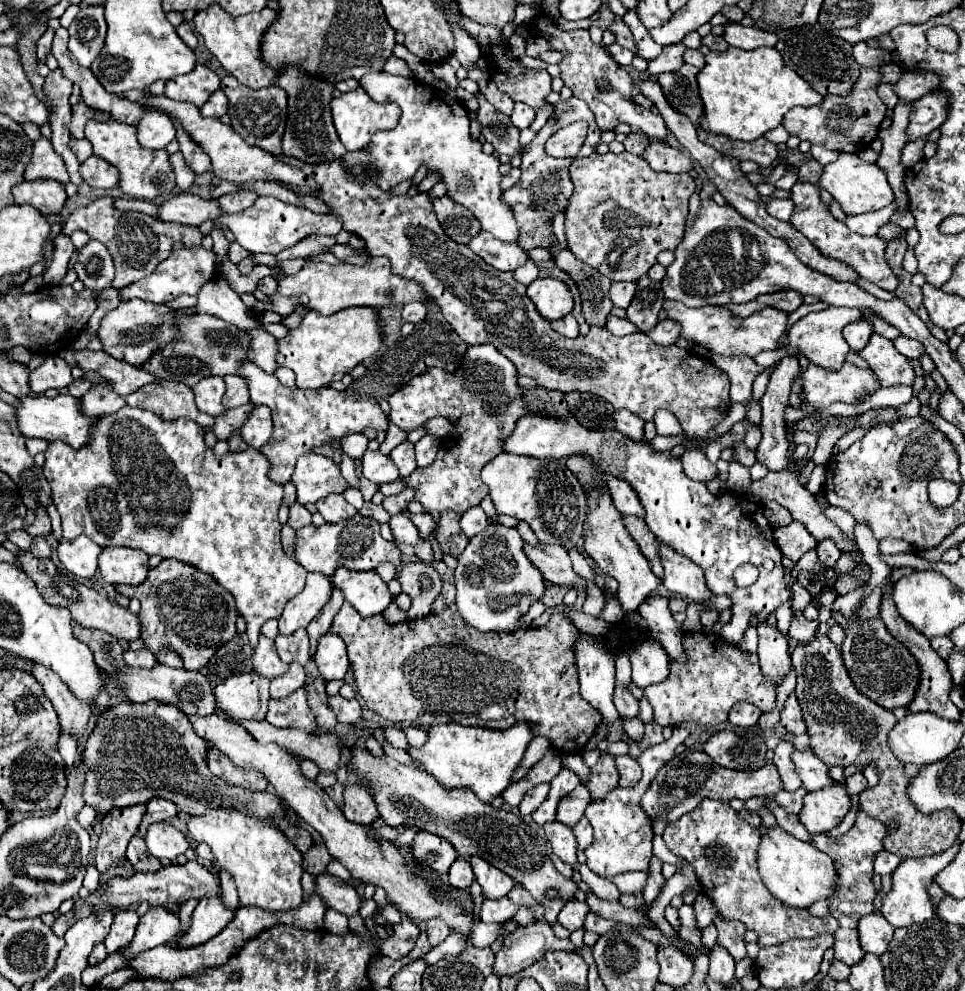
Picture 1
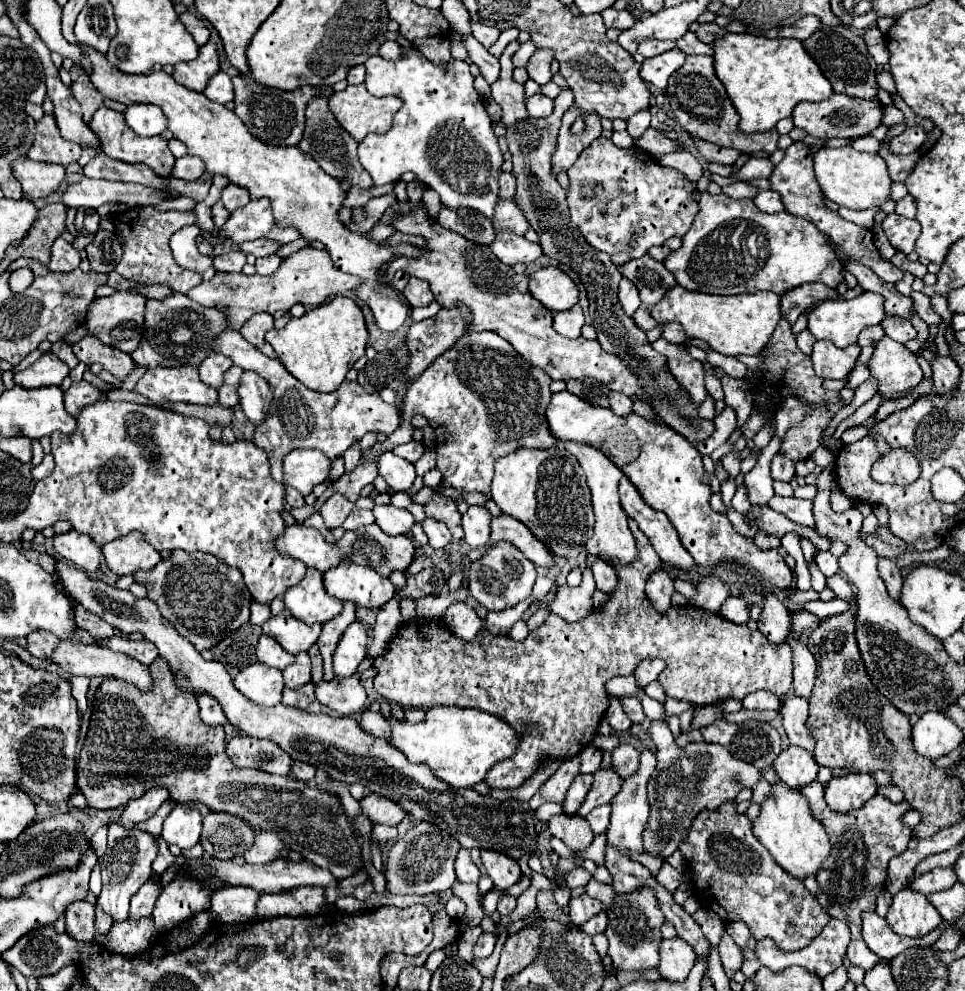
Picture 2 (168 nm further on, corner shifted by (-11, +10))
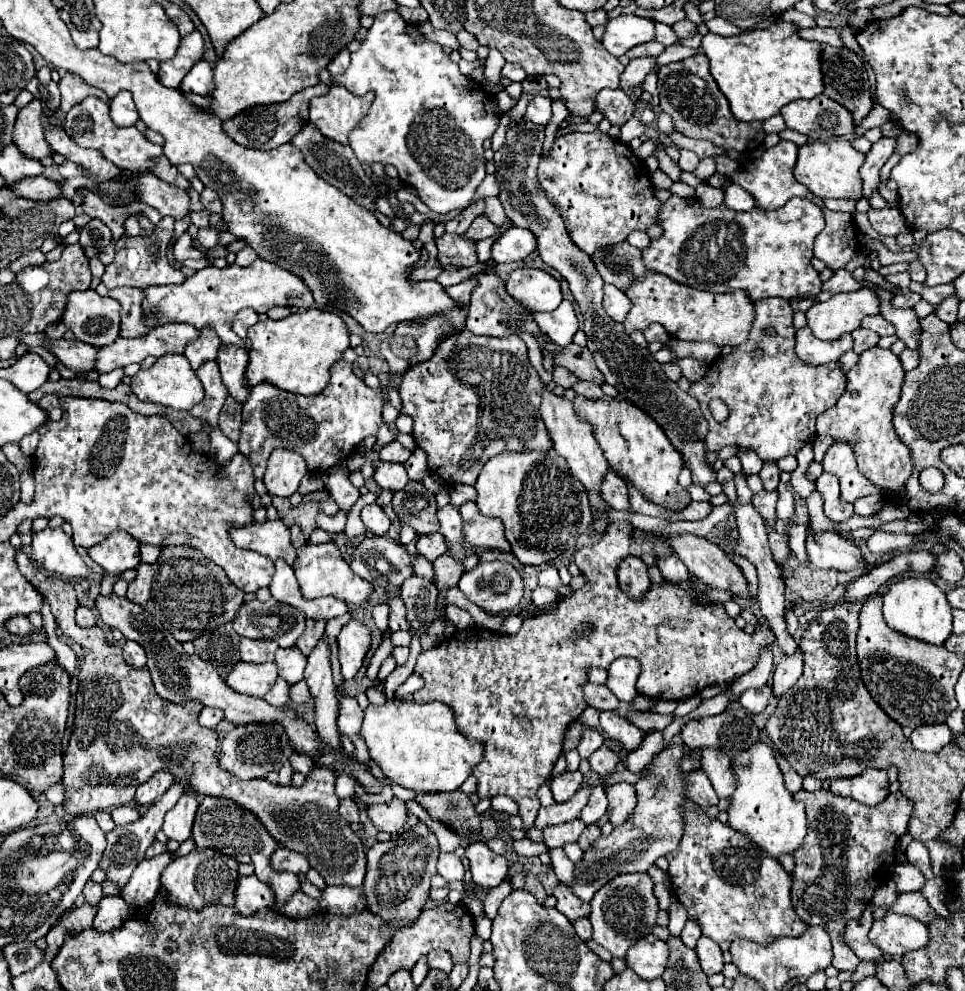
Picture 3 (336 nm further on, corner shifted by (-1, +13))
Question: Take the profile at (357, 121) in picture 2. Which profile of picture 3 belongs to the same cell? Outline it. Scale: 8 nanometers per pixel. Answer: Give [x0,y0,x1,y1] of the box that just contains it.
[308,85,374,145]

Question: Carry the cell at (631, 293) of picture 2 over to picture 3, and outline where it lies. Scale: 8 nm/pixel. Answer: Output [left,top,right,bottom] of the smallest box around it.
[604,285,630,323]

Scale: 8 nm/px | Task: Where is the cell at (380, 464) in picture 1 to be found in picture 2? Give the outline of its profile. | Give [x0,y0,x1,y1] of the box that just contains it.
[378,452,416,490]

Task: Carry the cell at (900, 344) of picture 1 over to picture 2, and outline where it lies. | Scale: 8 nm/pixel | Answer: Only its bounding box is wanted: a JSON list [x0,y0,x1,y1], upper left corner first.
[882,316,918,342]

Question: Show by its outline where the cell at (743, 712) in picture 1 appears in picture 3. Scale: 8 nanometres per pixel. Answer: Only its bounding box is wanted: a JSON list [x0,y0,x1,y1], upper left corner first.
[738,685,772,715]

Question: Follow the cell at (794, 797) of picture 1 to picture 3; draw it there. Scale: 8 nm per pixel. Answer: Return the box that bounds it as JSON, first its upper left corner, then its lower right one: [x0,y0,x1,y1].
[792,789,912,971]

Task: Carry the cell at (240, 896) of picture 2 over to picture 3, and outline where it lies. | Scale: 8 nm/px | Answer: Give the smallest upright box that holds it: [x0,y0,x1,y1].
[236,875,274,915]

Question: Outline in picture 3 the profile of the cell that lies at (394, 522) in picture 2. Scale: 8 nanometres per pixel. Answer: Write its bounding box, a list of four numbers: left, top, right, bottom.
[360,505,390,535]

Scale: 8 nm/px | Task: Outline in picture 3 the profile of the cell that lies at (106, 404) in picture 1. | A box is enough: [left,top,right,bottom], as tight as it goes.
[38,395,60,421]

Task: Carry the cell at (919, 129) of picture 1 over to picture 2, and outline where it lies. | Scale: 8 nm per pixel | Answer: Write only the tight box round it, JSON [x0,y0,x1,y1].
[890,122,926,154]

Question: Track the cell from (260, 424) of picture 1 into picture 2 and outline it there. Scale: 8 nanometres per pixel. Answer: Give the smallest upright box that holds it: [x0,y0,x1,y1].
[240,372,272,426]

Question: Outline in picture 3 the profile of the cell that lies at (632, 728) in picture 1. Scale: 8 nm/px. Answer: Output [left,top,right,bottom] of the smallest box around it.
[582,681,618,711]

